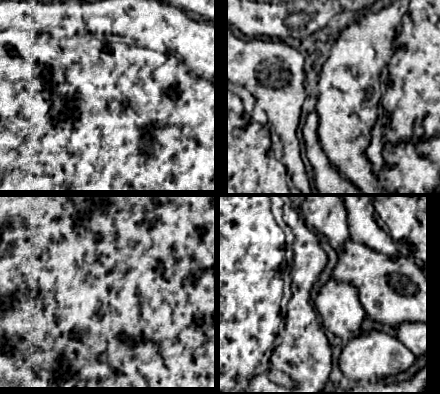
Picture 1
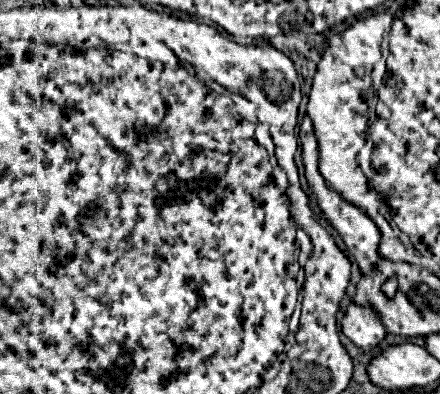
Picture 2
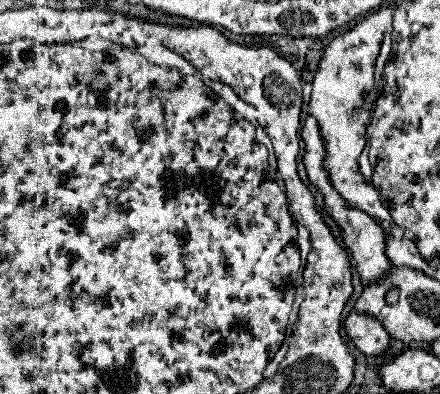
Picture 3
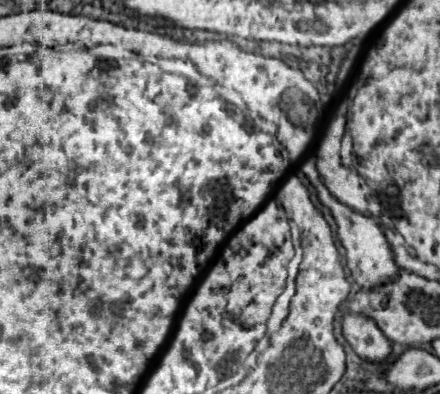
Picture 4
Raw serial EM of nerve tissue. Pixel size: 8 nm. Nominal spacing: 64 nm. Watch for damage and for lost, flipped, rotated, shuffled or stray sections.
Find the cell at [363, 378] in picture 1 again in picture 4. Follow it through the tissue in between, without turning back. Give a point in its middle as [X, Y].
[416, 370]

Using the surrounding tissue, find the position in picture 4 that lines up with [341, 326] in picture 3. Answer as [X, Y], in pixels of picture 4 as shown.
[333, 321]

